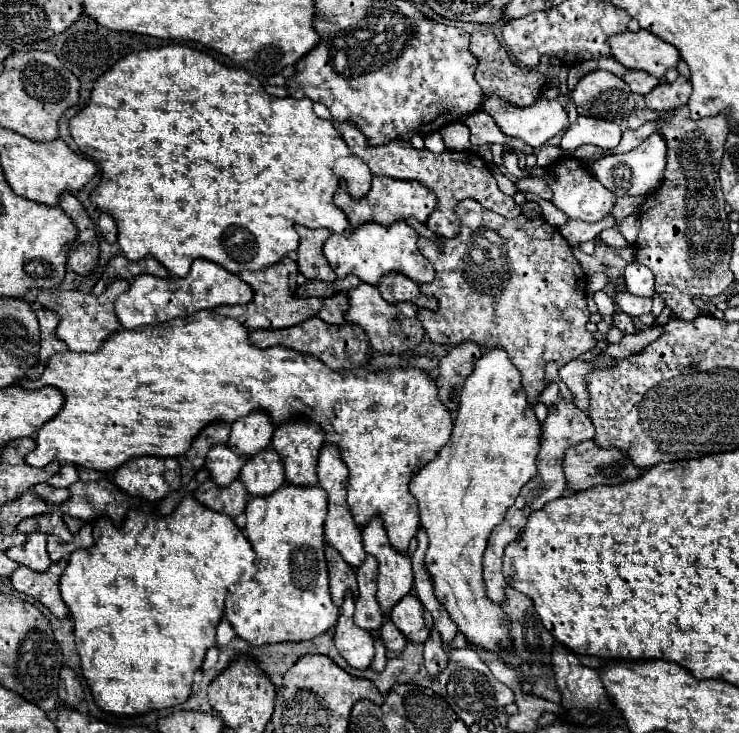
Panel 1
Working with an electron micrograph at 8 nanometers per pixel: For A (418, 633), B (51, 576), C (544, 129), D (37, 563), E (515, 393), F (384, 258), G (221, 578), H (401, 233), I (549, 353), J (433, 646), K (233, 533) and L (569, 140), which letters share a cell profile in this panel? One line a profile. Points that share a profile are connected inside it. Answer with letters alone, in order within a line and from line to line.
A
B
C
D
E
F H
G K
I
J
L

